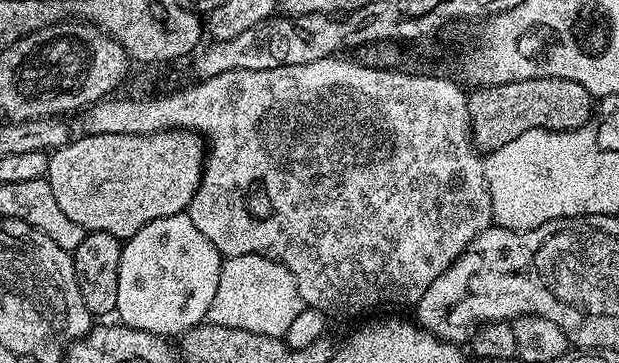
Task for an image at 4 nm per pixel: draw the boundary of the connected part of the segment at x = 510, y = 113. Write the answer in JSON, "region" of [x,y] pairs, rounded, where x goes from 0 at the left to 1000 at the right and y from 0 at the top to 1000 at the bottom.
{"region":[[[859,212],[853,223],[827,223],[821,234],[775,240],[761,248],[756,262],[759,366],[766,402],[779,421],[790,421],[821,399],[821,388],[840,377],[840,366],[853,366],[853,355],[927,361],[932,350],[945,350],[955,336],[953,314],[958,306],[961,314],[961,264],[953,262],[943,234],[931,234],[931,223],[918,223],[911,212]]]}

